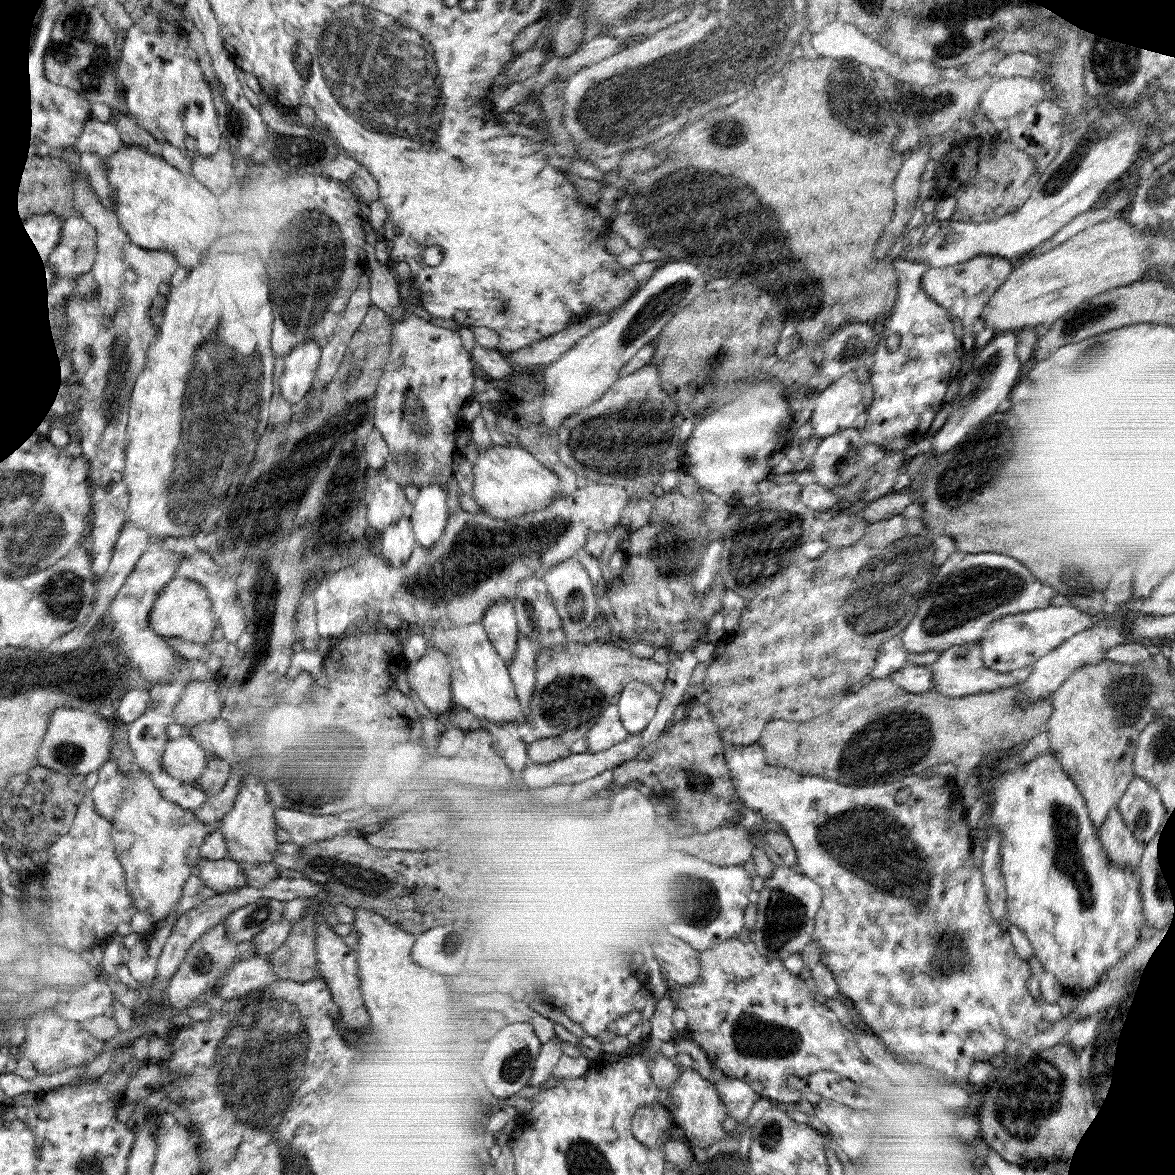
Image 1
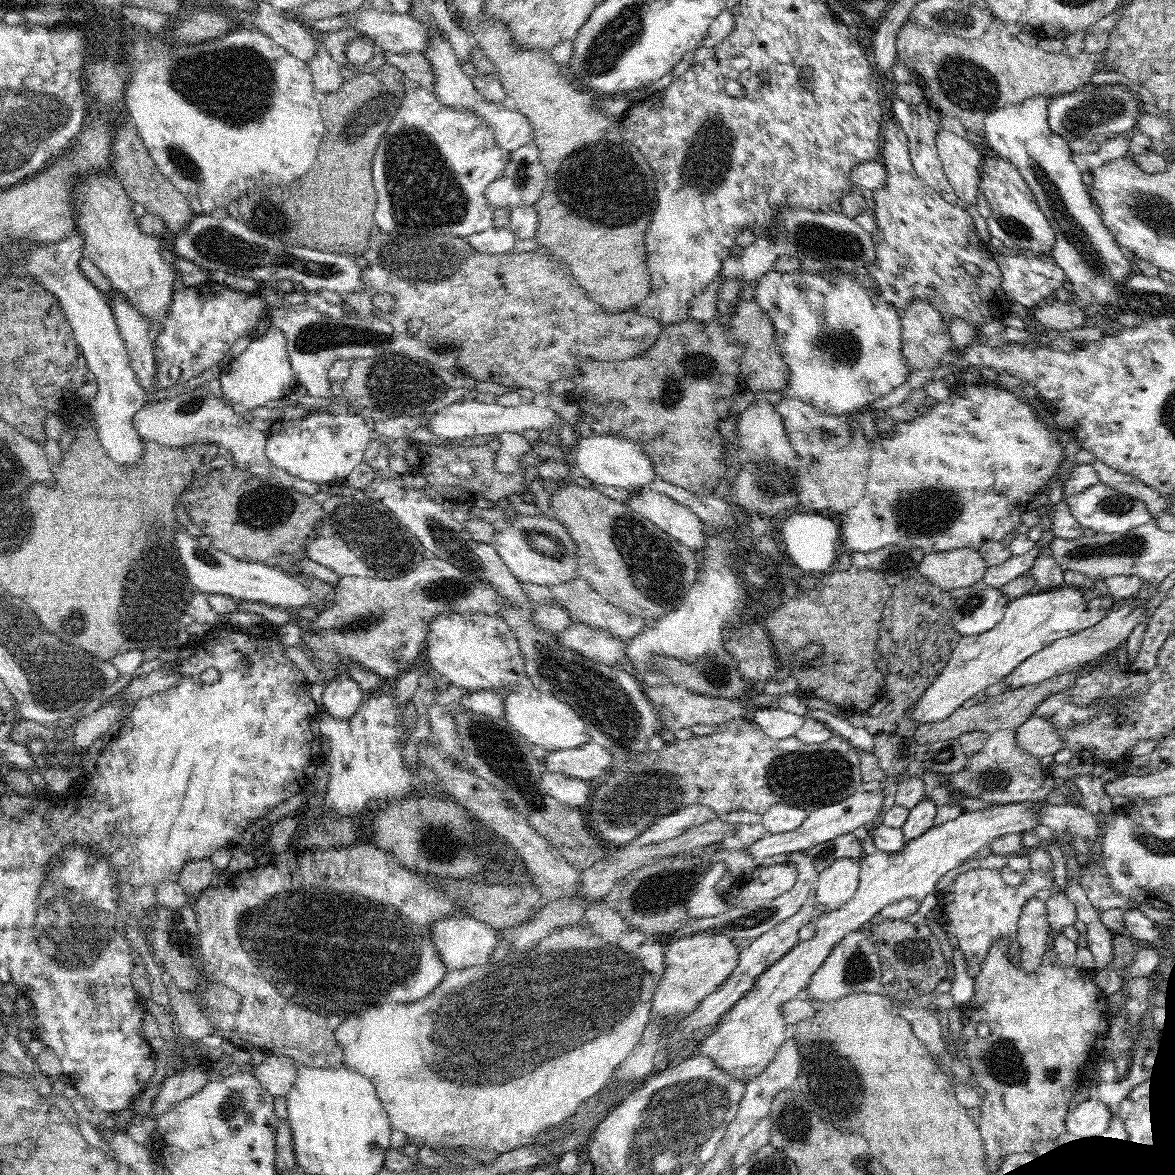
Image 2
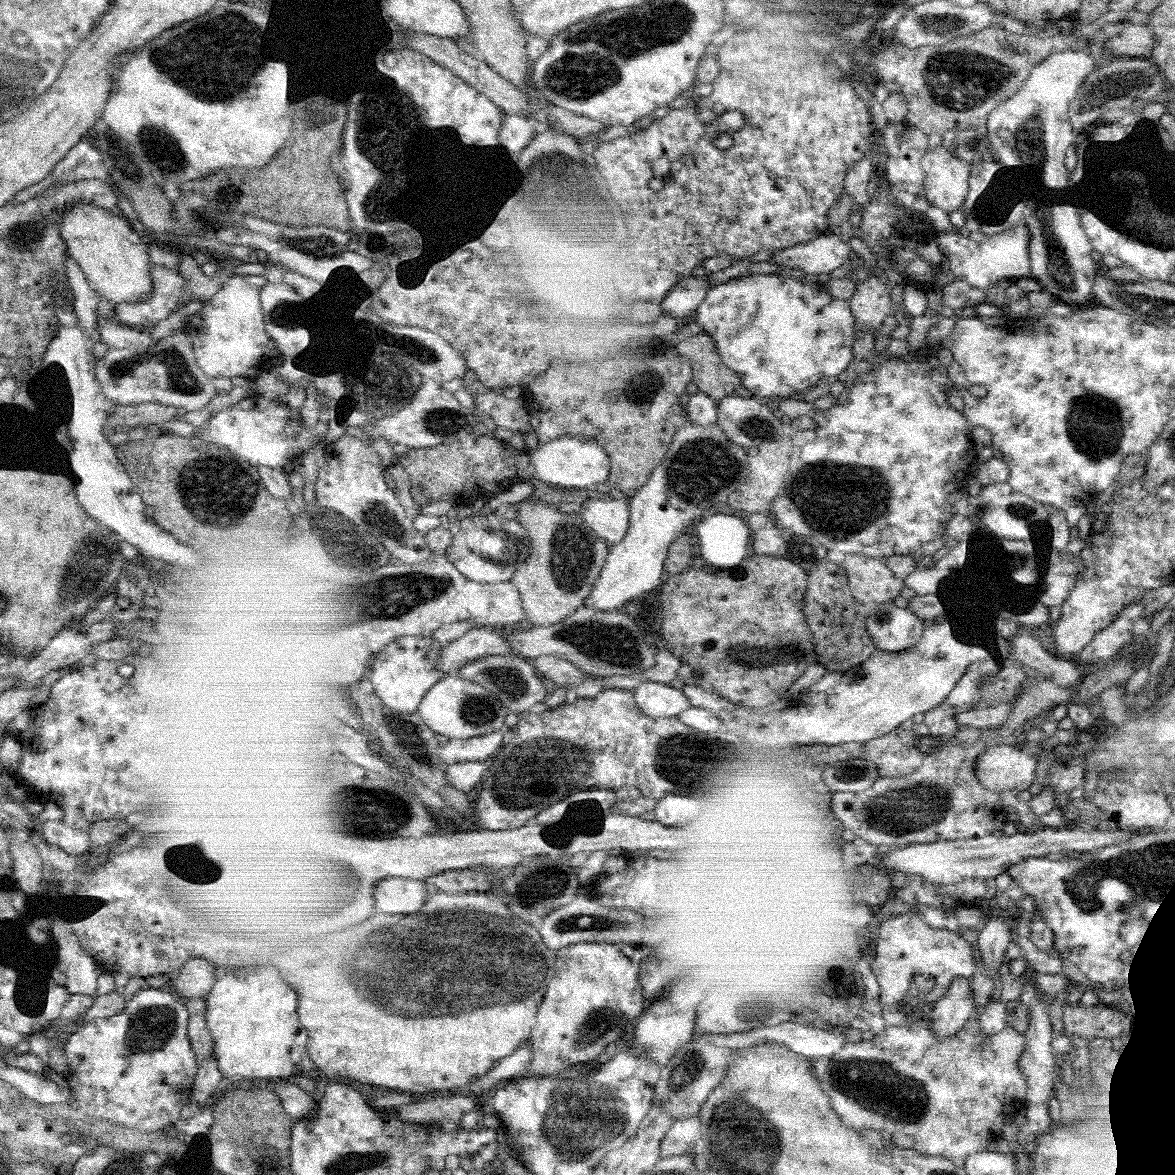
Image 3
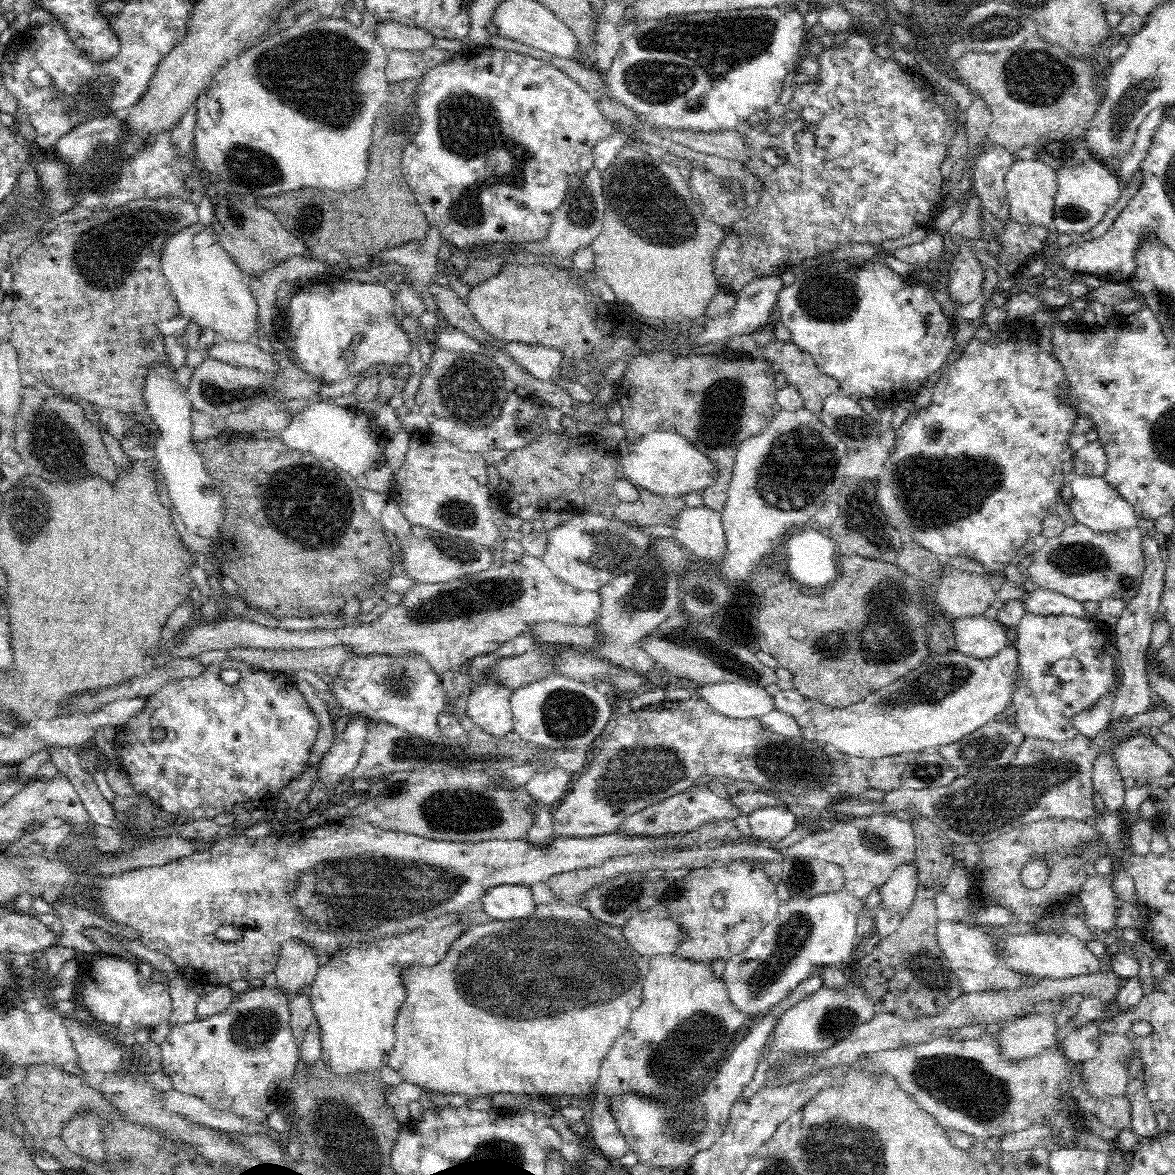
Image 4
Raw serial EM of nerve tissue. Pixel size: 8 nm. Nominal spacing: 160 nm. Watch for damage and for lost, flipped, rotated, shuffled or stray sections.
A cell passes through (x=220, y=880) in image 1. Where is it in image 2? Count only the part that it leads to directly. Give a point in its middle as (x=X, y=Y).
(x=921, y=818)

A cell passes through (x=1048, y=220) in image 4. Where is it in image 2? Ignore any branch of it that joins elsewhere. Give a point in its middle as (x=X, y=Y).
(x=959, y=158)

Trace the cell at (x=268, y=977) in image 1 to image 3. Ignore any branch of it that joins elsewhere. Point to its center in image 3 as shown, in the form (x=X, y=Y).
(x=1007, y=768)

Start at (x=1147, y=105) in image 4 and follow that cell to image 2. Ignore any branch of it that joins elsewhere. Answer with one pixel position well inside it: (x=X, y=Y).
(x=1091, y=259)

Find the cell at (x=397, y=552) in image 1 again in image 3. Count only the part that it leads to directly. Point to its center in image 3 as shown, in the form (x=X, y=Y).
(x=457, y=750)

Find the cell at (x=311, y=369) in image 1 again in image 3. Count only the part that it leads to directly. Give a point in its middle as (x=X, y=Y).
(x=399, y=895)

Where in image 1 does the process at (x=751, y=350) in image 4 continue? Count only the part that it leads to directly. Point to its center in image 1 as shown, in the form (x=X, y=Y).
(x=726, y=846)

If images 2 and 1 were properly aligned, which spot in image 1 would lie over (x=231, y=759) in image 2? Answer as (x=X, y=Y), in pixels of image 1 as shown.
(x=460, y=242)

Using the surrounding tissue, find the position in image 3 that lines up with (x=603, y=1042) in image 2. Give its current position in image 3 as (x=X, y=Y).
(x=509, y=1013)

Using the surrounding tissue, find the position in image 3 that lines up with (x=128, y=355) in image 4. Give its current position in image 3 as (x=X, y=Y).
(x=39, y=345)

